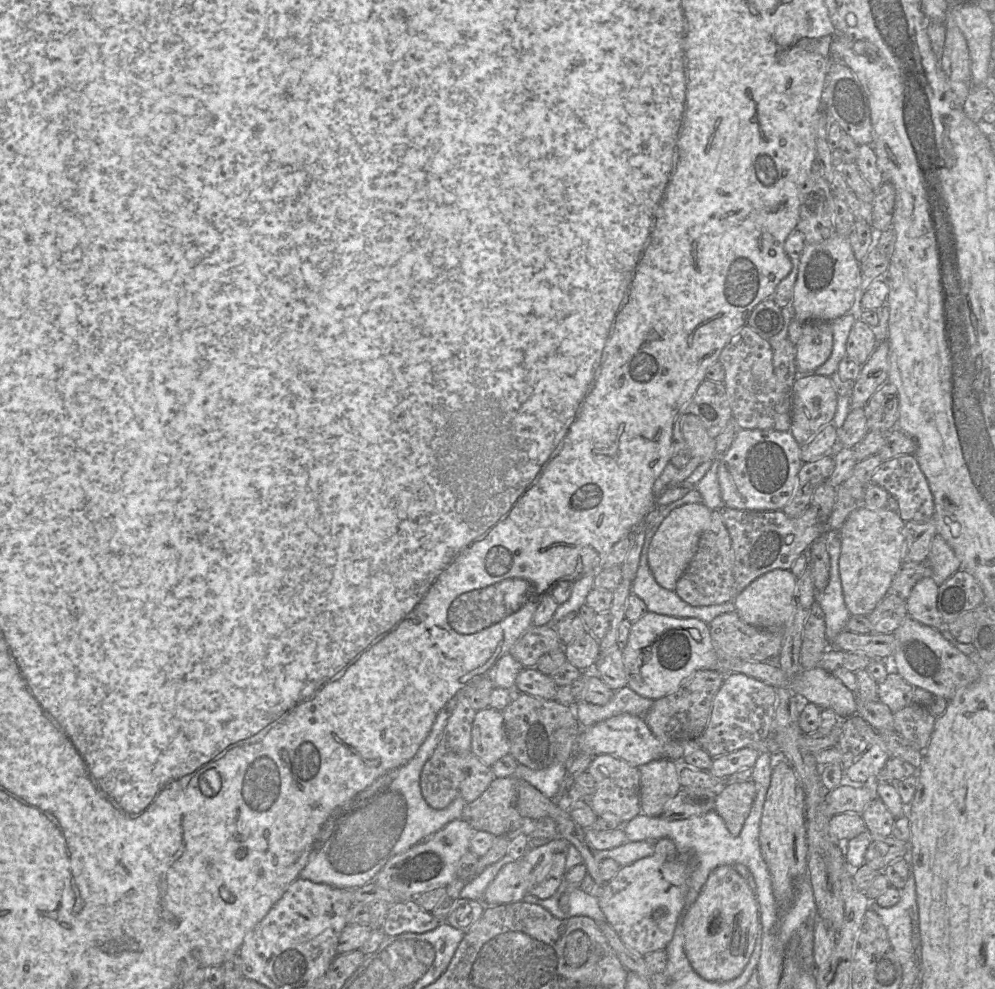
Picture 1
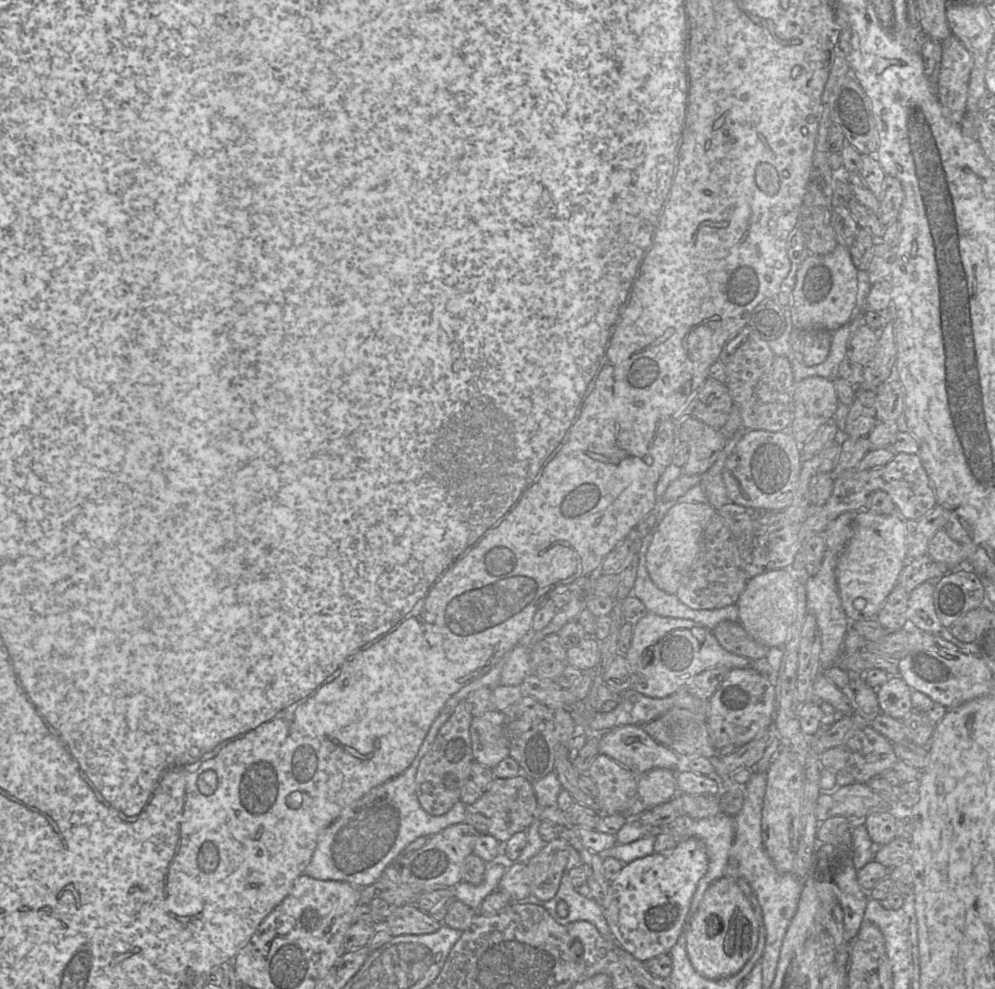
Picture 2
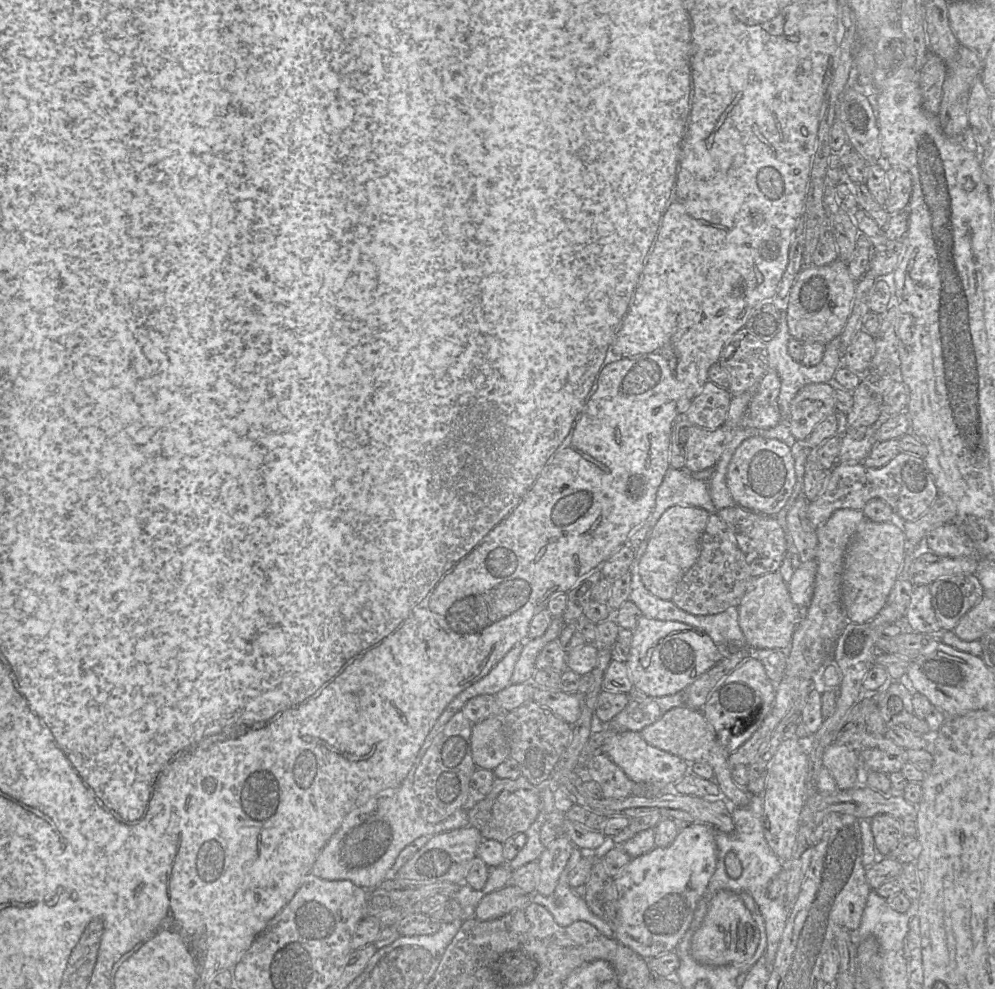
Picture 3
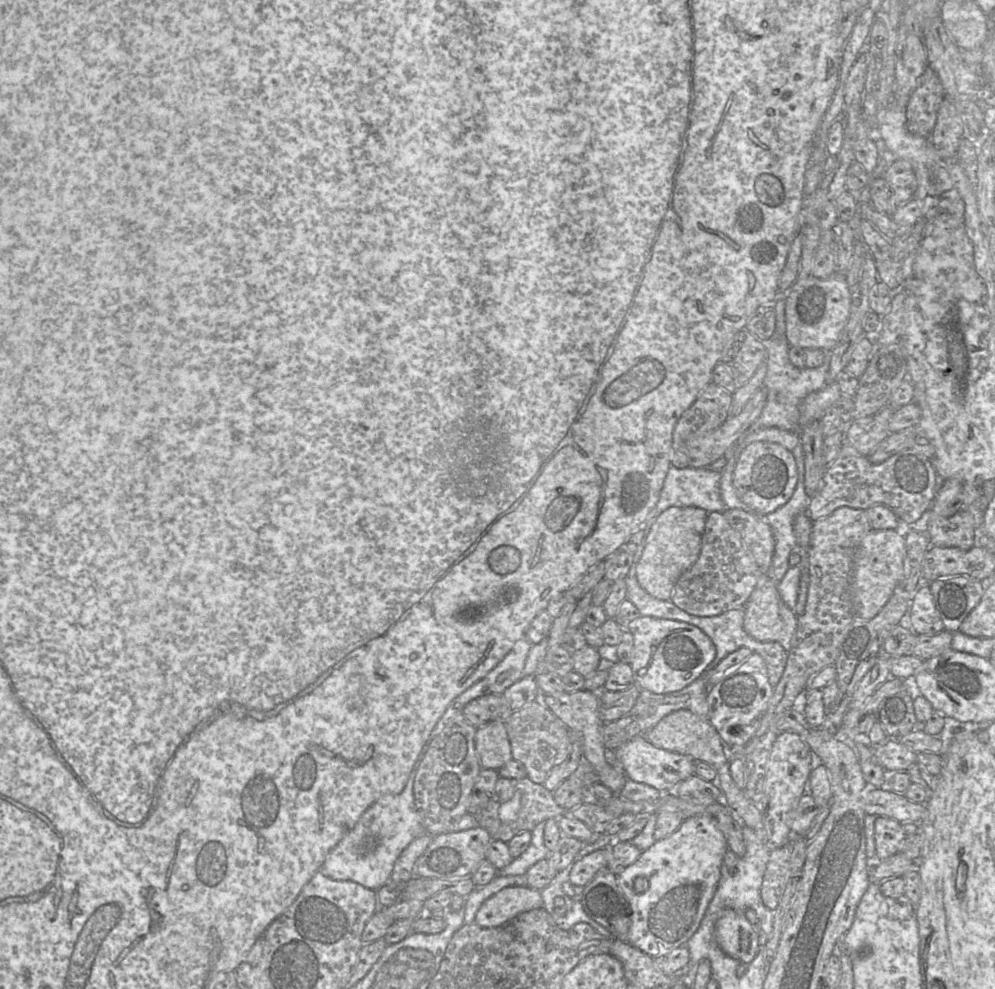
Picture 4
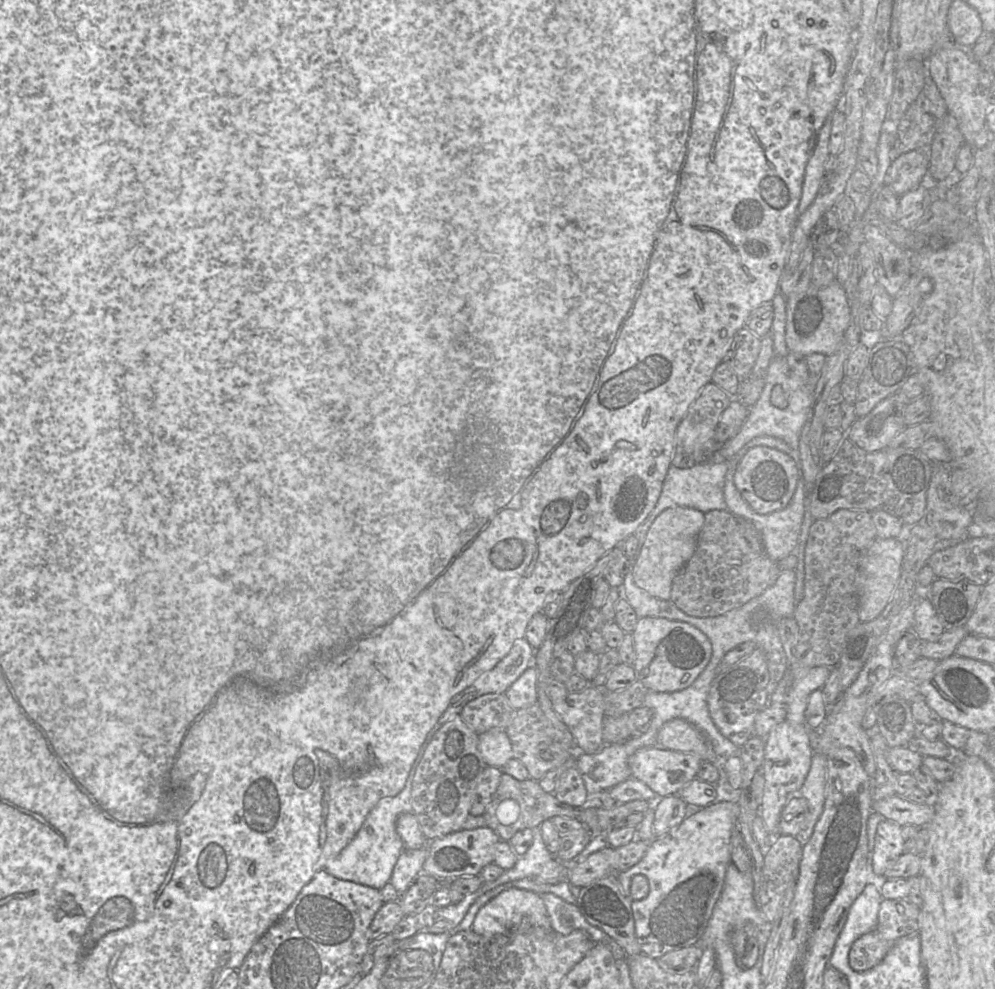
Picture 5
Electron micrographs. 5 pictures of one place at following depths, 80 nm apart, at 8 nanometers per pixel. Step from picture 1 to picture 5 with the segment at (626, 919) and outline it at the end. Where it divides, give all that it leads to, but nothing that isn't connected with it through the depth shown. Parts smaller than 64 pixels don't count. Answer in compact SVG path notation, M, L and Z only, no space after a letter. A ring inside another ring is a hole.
M715 801L706 807L691 809L676 828L650 842L647 852L637 864L617 874L625 896L630 896L632 877L641 874L648 880L648 895L643 899L631 901L635 934L643 954L659 959L670 951L698 943L721 895L727 866L732 862L731 835L737 828L737 818L737 803L731 801Z

